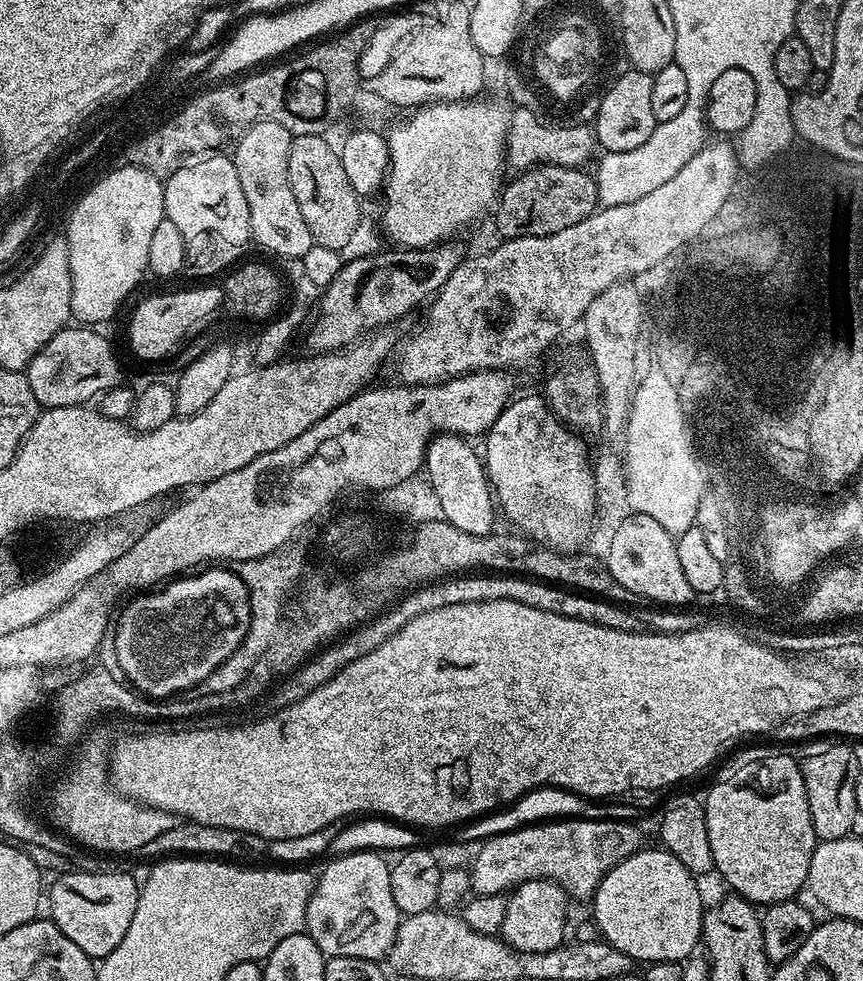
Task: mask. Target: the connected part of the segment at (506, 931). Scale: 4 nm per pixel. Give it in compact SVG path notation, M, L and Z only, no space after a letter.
M527 880L511 889L507 897L506 918L502 918L499 935L515 952L549 952L565 943L564 927L568 924L567 892L546 880Z

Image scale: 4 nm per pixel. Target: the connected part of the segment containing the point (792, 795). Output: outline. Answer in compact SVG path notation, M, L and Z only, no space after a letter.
M776 752L773 756L760 756L757 760L752 760L749 764L741 766L737 772L729 774L725 780L720 780L712 789L709 790L708 796L703 797L704 809L706 810L706 830L710 834L710 854L714 854L714 868L720 876L729 884L731 891L735 895L743 896L749 900L753 906L767 906L777 904L783 900L791 900L799 897L802 889L808 883L808 871L810 870L810 858L814 854L818 843L814 834L814 822L810 818L810 802L806 798L806 786L802 782L802 774L797 757L787 756L784 752Z

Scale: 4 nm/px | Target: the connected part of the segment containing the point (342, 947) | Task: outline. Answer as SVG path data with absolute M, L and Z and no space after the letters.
M362 851L337 855L330 861L315 881L312 896L304 911L304 928L319 946L325 957L349 956L363 960L383 961L400 929L402 913L394 906L390 894L390 864L379 851Z

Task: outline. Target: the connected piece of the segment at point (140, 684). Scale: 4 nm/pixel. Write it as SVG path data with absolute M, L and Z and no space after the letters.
M209 568L199 571L195 574L179 577L170 583L167 583L164 590L160 592L150 592L142 594L142 596L132 601L122 612L120 616L120 625L116 628L116 634L113 635L114 651L116 653L116 661L118 663L119 671L122 674L126 674L125 679L139 692L151 699L164 700L174 695L183 693L182 690L186 690L194 685L196 687L201 685L210 674L229 659L237 648L243 642L247 631L249 629L250 622L250 606L249 606L249 594L243 580L235 575L230 570L224 570L219 568Z

